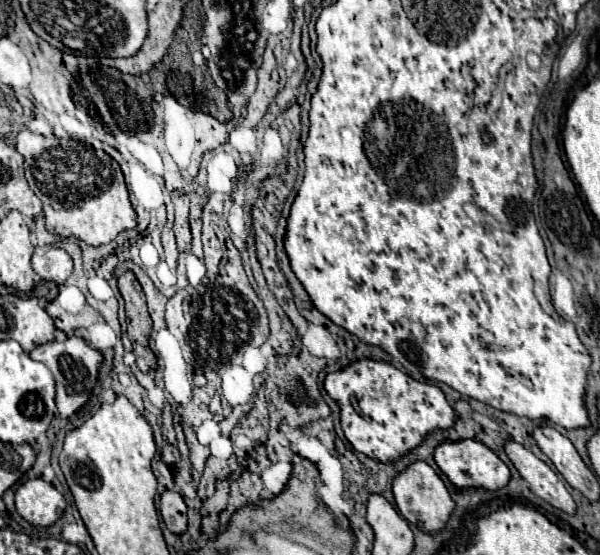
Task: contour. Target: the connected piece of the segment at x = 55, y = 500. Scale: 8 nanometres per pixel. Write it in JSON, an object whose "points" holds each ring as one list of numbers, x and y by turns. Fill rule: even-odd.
{"points":[[28,479,16,487,16,511,32,525,48,527,62,517,66,499,44,479]]}

